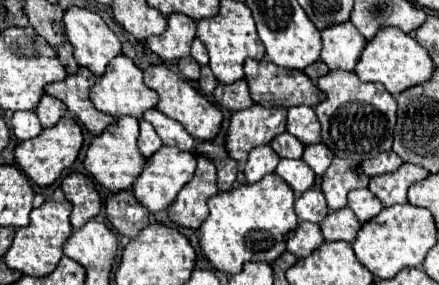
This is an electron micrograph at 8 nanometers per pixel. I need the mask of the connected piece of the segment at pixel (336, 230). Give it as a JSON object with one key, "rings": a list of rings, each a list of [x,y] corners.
{"rings":[[[344,206],[342,210],[334,210],[328,212],[328,216],[322,220],[320,230],[324,240],[332,242],[332,240],[344,240],[344,242],[352,242],[356,238],[356,232],[360,230],[360,220],[356,218],[356,214]]]}

